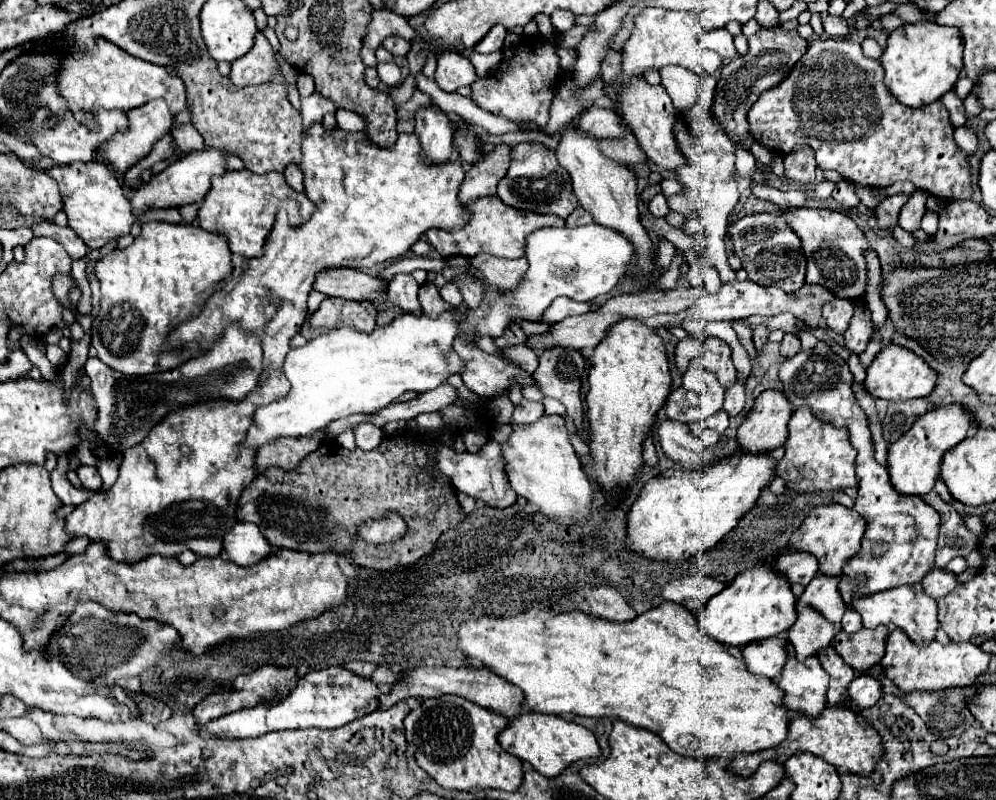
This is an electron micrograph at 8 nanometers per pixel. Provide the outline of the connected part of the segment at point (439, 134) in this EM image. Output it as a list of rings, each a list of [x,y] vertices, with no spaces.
[[[434,103],[418,109],[416,113],[416,129],[414,133],[418,135],[422,143],[422,155],[428,163],[444,163],[446,159],[452,159],[454,143],[454,123],[450,117],[438,109]]]

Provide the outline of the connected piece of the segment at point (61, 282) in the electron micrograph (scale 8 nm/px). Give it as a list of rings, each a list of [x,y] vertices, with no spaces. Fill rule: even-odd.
[[[58,275],[58,279],[54,279],[54,295],[64,307],[68,307],[68,289],[72,285],[74,283],[72,283],[70,275]]]

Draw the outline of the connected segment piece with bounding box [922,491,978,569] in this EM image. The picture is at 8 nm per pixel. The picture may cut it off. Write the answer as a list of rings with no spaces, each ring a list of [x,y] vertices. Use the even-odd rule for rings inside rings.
[[[930,491],[928,495],[924,495],[922,499],[926,499],[926,503],[930,507],[934,507],[940,515],[940,529],[938,529],[938,551],[936,551],[936,567],[946,567],[948,561],[952,557],[958,555],[968,555],[970,551],[974,551],[978,547],[978,539],[974,537],[972,531],[966,529],[962,517],[958,515],[958,511],[944,503],[936,491]]]

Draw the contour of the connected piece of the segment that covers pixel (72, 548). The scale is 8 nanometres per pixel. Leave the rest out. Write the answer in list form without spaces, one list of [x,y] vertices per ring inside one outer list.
[[[84,537],[70,539],[70,541],[66,543],[66,547],[64,547],[64,553],[66,553],[66,555],[78,555],[78,553],[86,551],[88,543],[90,543],[90,539],[84,539]]]

